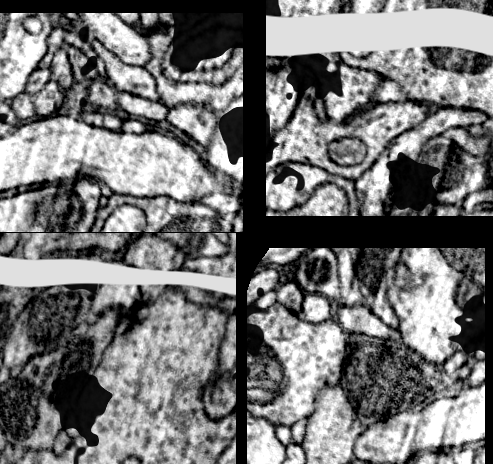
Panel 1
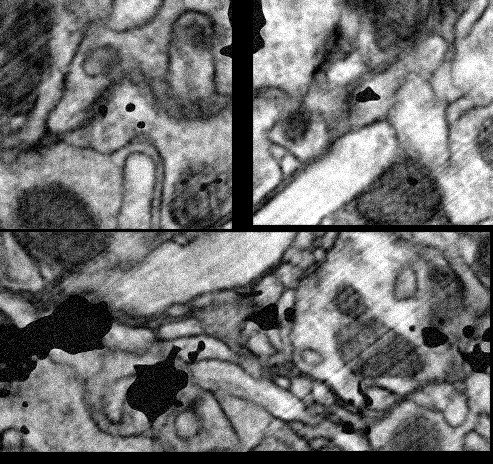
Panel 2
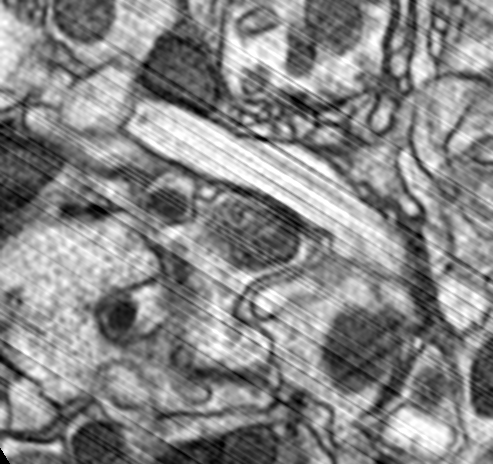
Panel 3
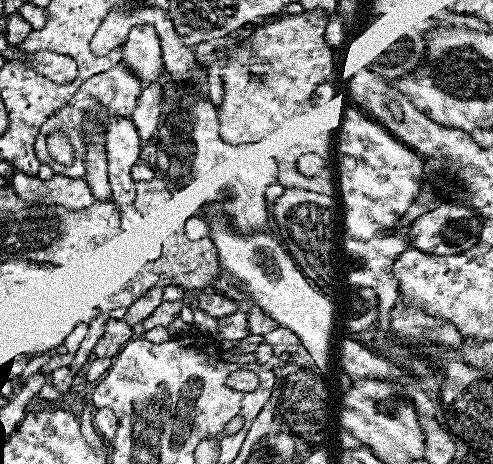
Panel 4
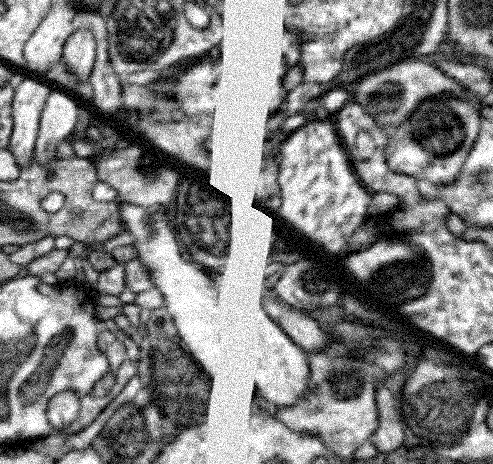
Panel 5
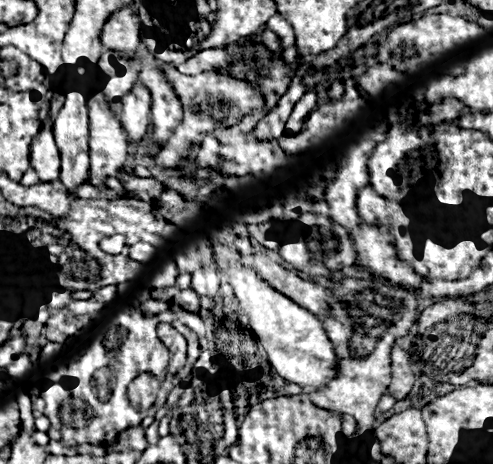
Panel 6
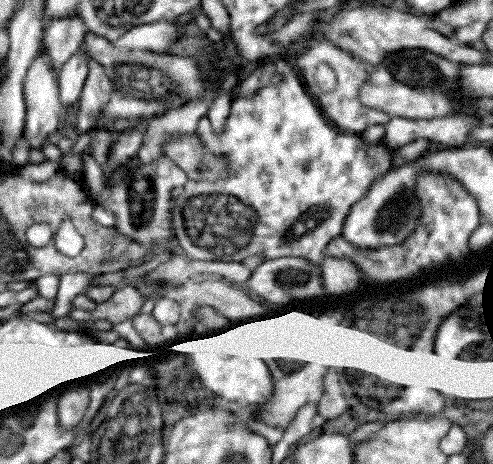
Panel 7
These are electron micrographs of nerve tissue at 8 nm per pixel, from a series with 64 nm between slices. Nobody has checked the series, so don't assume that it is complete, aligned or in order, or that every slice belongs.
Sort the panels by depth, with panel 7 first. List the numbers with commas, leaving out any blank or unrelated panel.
7, 6, 5, 4, 3, 2, 1

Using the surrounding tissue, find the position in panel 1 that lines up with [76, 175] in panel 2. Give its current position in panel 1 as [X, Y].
[418, 63]

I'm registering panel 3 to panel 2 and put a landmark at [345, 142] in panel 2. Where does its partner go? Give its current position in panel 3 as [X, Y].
[161, 150]

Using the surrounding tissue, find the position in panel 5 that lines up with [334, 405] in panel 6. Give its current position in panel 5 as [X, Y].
[312, 434]

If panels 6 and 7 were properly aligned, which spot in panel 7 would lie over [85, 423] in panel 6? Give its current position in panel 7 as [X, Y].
[6, 445]

